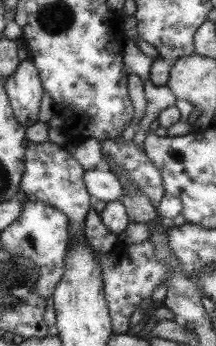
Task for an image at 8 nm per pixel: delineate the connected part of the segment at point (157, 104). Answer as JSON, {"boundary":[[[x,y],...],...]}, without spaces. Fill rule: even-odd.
{"boundary":[[[147,81],[144,83],[145,115],[138,124],[138,131],[131,138],[131,142],[138,147],[143,146],[143,140],[150,130],[151,122],[155,121],[161,111],[174,105],[176,100],[166,86],[157,87]]]}

